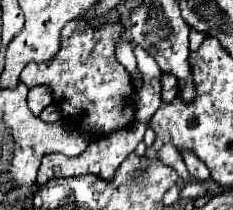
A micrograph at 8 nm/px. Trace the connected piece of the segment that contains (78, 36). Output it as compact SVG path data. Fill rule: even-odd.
M81 17L69 21L63 27L61 33L61 47L57 51L57 55L47 61L47 63L31 63L21 71L21 81L27 87L33 85L47 85L53 91L55 97L55 105L63 111L63 119L71 121L71 123L79 123L83 131L87 133L95 133L95 135L105 135L109 131L115 129L123 129L127 127L133 117L135 117L135 89L131 85L131 77L125 71L125 67L117 61L115 57L115 45L117 41L125 35L123 25L119 23L105 23L101 29L93 29L87 21L83 21Z

